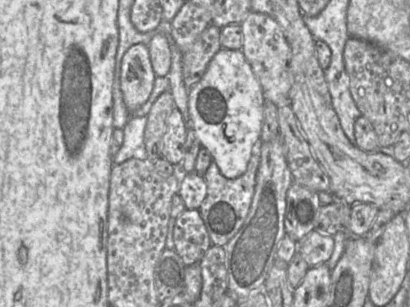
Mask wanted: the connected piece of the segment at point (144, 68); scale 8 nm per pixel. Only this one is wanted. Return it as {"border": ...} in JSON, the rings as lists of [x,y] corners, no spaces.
{"border":[[[141,43],[131,46],[122,57],[120,73],[123,101],[130,114],[148,100],[155,77],[148,46]]]}

